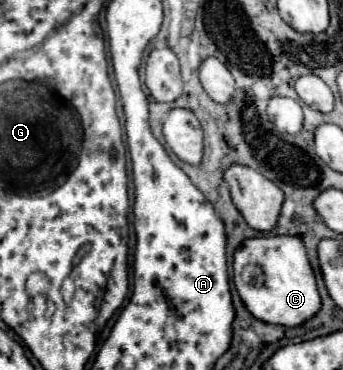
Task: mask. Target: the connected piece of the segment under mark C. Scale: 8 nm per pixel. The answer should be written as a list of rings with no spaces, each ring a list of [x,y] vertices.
[[[267,235],[243,241],[243,245],[235,251],[233,281],[253,317],[271,325],[299,327],[321,309],[315,273],[299,237]]]

